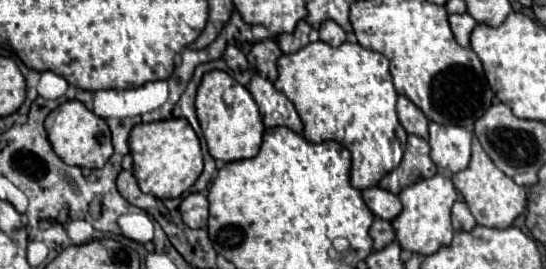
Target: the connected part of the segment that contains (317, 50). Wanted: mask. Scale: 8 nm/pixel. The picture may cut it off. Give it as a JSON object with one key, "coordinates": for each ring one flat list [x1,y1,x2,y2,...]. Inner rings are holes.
{"coordinates":[[324,41,308,43,304,49,282,55,278,59,278,79,274,83,278,91,282,91,296,107,302,123,304,137,312,143,322,141,338,141,352,153,352,171,350,181,356,189,364,191,368,187,378,185,378,181,396,169,404,155,406,131,402,129,396,117,396,99,398,93,392,85,392,75,388,69,388,59,376,51,364,49,358,43,342,43,340,47,326,45]]}

